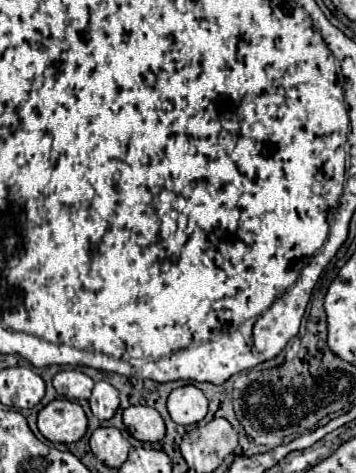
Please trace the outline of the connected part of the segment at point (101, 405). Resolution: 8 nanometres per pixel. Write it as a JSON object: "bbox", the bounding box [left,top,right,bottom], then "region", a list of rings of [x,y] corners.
{"bbox":[88,381,118,419],"region":[[[98,381],[94,385],[92,397],[88,401],[90,401],[92,413],[98,419],[110,419],[116,413],[116,409],[118,409],[118,391],[110,383]]]}

